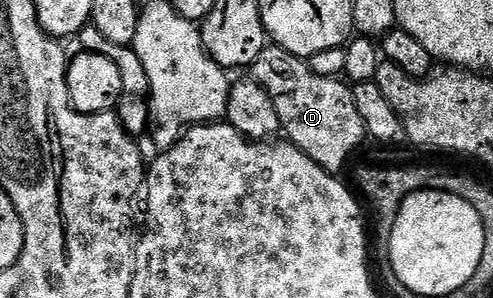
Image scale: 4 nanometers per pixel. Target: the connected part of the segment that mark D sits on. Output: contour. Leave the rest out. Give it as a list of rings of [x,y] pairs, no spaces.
[[[275,44],[269,45],[264,54],[258,56],[256,63],[250,67],[250,74],[257,84],[266,88],[270,100],[274,100],[287,141],[310,156],[310,160],[323,170],[339,175],[348,157],[366,142],[366,131],[354,104],[352,86],[340,78],[318,76],[305,59]]]

